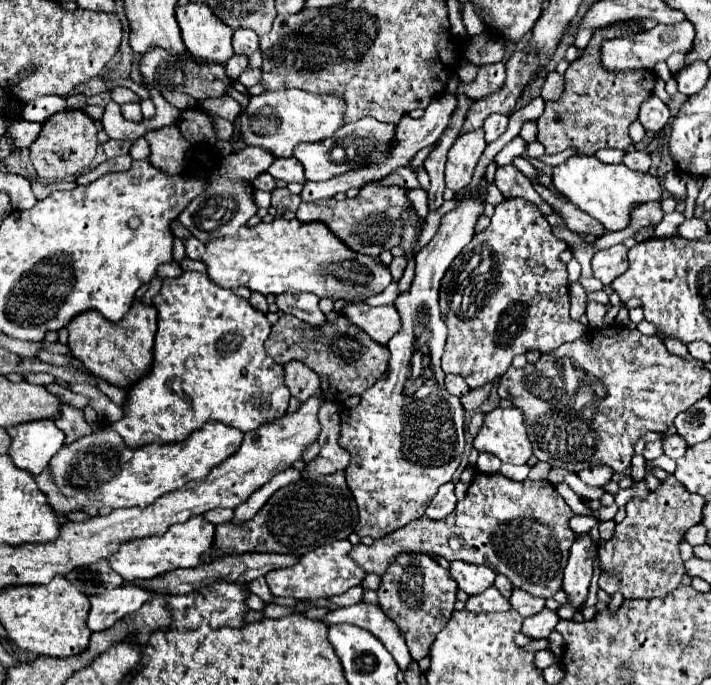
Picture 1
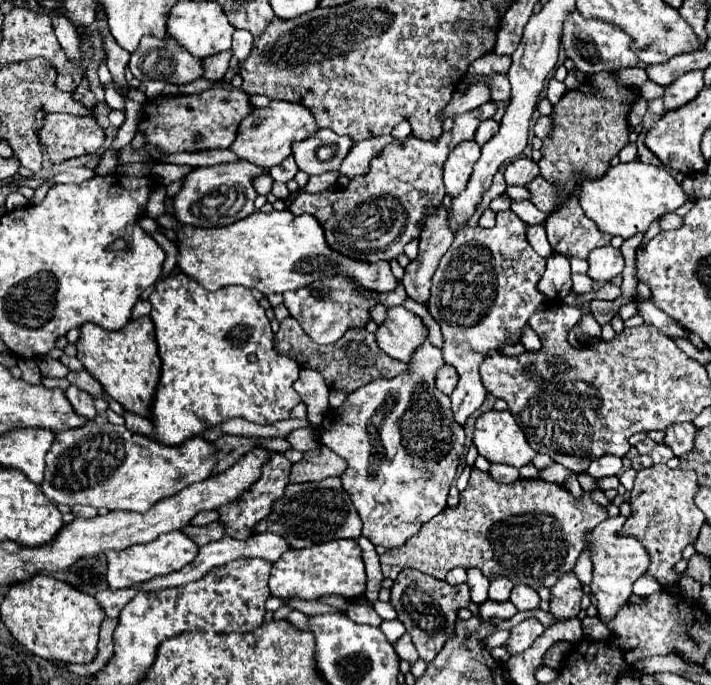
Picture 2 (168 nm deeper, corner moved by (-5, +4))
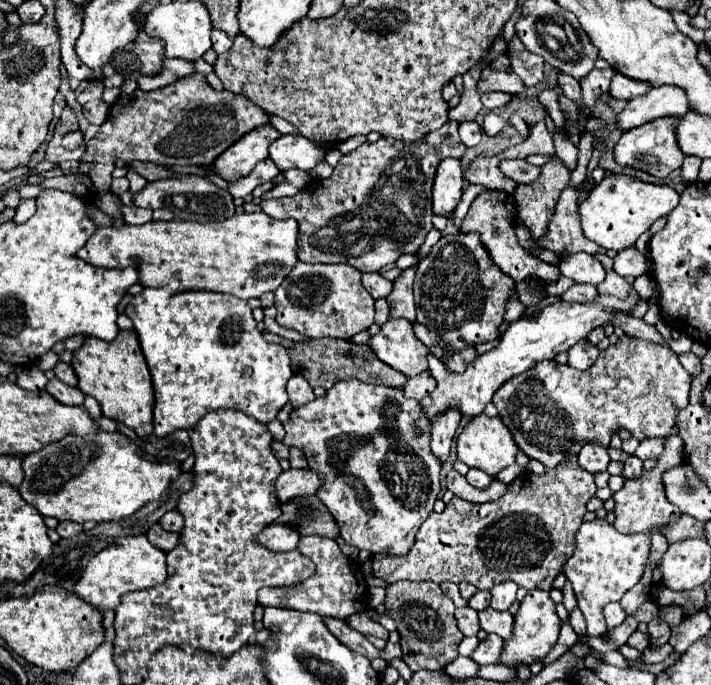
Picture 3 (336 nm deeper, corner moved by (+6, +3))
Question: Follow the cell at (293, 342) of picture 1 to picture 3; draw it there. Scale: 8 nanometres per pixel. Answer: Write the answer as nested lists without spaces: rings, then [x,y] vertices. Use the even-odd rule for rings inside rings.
[[[318,338],[318,340],[302,340],[294,342],[292,348],[288,348],[290,360],[292,360],[292,372],[306,376],[312,388],[332,388],[340,380],[360,380],[366,384],[384,384],[384,386],[402,386],[406,384],[406,376],[396,372],[394,368],[388,368],[382,360],[376,358],[376,354],[370,350],[368,344],[356,344],[350,340],[336,340],[336,338]]]

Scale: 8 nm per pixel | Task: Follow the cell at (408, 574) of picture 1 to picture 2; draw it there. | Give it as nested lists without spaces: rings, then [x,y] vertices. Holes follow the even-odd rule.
[[[405,569],[391,589],[391,605],[397,611],[397,619],[407,627],[407,633],[417,647],[419,657],[425,663],[431,663],[435,655],[443,649],[443,643],[455,635],[457,611],[469,607],[469,587],[467,585],[449,585],[447,581],[437,581],[429,575],[423,575],[415,569]]]

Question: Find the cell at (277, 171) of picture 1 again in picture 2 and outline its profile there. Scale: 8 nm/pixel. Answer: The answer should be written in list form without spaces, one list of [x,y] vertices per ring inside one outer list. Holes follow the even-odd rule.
[[[289,155],[283,163],[279,163],[279,165],[271,167],[271,169],[269,169],[269,175],[271,175],[271,179],[273,179],[273,181],[287,183],[289,179],[293,179],[293,177],[295,177],[295,173],[297,173],[297,171],[299,171],[299,169],[297,169],[297,165],[295,165],[295,159],[293,159],[293,155]]]

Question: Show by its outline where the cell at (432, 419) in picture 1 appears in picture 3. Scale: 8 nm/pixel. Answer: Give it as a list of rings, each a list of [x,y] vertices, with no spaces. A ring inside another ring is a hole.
[[[360,380],[338,382],[324,398],[316,398],[292,410],[284,430],[284,444],[300,448],[308,466],[324,476],[318,496],[336,516],[340,536],[346,544],[370,550],[372,554],[406,554],[412,548],[418,528],[434,512],[434,502],[440,492],[438,476],[442,470],[442,462],[430,450],[432,420],[424,414],[420,402],[408,400],[404,388],[362,386]]]

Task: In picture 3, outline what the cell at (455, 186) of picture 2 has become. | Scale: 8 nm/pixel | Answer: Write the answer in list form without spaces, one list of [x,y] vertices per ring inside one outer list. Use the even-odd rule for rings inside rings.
[[[446,158],[440,162],[434,178],[434,214],[450,214],[462,198],[462,162]]]

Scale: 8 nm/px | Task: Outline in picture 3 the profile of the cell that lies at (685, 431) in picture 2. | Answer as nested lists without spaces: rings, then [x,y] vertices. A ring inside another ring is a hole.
[[[644,438],[636,448],[636,456],[640,456],[640,460],[658,458],[664,452],[664,442],[666,438]]]

